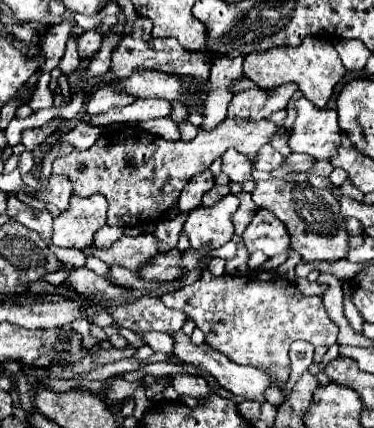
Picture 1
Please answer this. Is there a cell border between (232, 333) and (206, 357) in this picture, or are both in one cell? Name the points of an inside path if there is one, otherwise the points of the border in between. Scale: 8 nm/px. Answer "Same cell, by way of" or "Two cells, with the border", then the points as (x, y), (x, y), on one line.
Two cells, with the border (206, 342), (213, 349), (224, 353), (239, 365), (250, 365), (267, 372), (267, 375), (270, 377), (270, 385)

